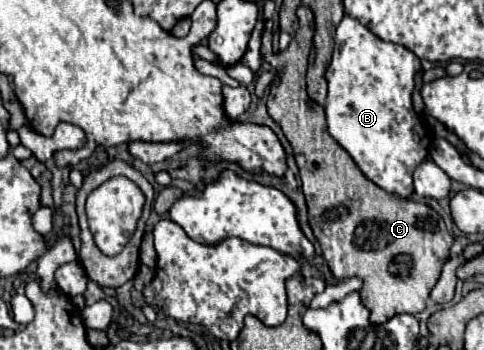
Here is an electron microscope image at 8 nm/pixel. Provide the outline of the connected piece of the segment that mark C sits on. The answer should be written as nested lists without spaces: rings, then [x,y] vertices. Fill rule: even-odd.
[[[299,22],[299,30],[293,36],[289,48],[279,54],[279,64],[277,64],[277,84],[279,86],[277,86],[277,92],[273,92],[275,86],[271,86],[271,94],[267,100],[269,116],[283,128],[287,140],[293,146],[295,160],[297,160],[297,166],[301,172],[303,194],[307,200],[309,214],[313,216],[313,218],[309,216],[309,226],[313,228],[313,234],[321,246],[321,252],[331,242],[329,253],[323,252],[323,259],[331,270],[331,274],[335,278],[357,276],[363,280],[363,290],[359,294],[361,294],[361,302],[371,312],[369,320],[373,324],[383,324],[401,312],[419,314],[425,310],[425,302],[429,298],[431,288],[435,286],[435,282],[441,276],[443,264],[451,258],[453,235],[447,232],[443,218],[431,206],[427,206],[423,202],[415,202],[413,198],[399,198],[395,194],[385,192],[377,184],[373,184],[359,170],[355,160],[349,154],[345,154],[343,148],[329,136],[324,108],[315,104],[309,96],[305,96],[305,92],[301,92],[301,96],[293,96],[293,98],[297,98],[297,102],[291,102],[291,104],[285,102],[283,88],[305,88],[303,82],[305,82],[307,60],[311,54],[311,44],[313,44],[313,32],[315,32],[315,22]]]

